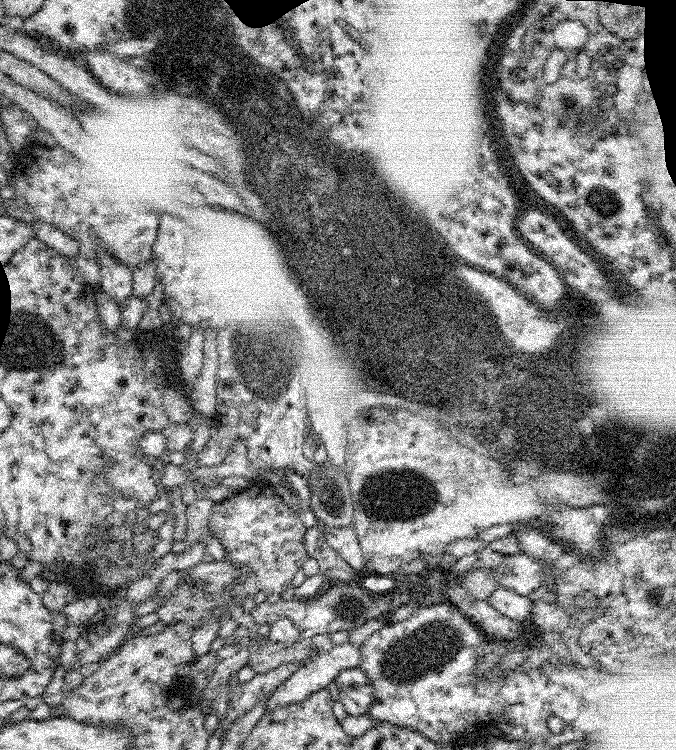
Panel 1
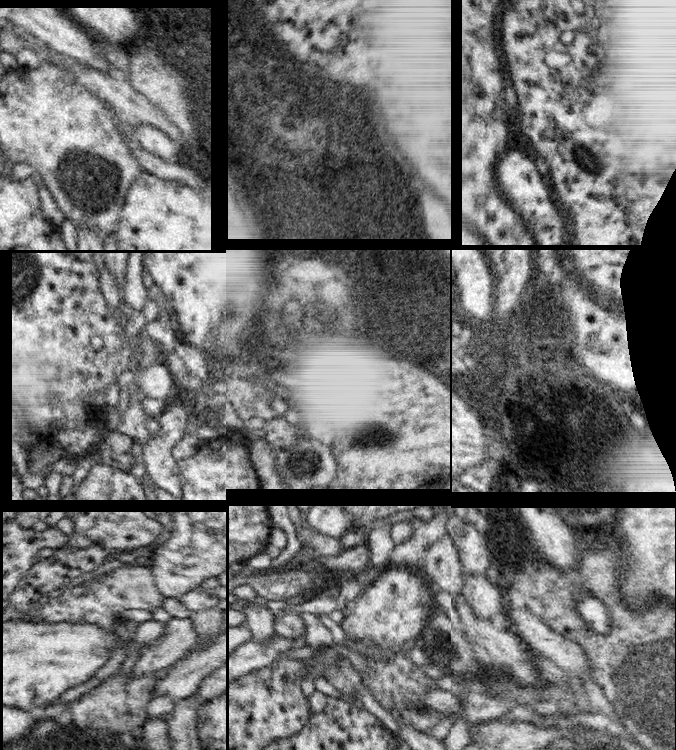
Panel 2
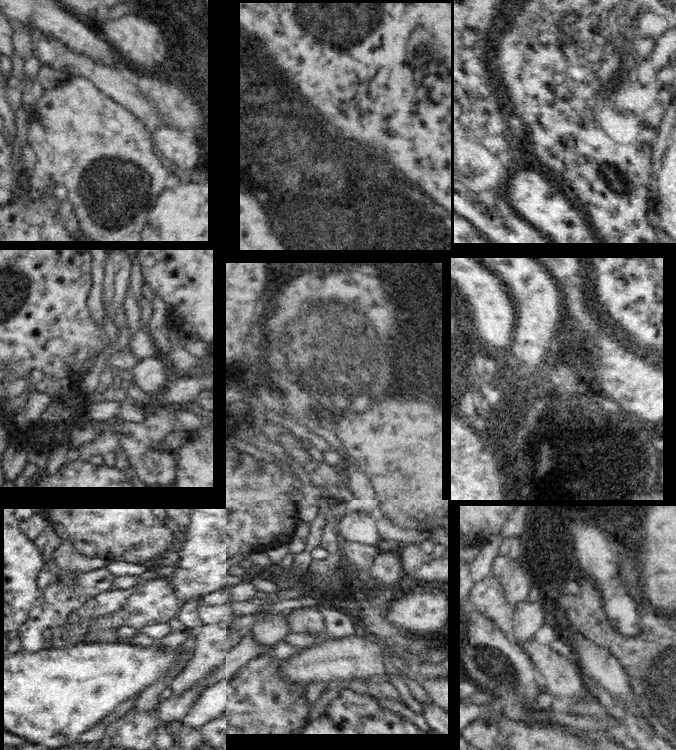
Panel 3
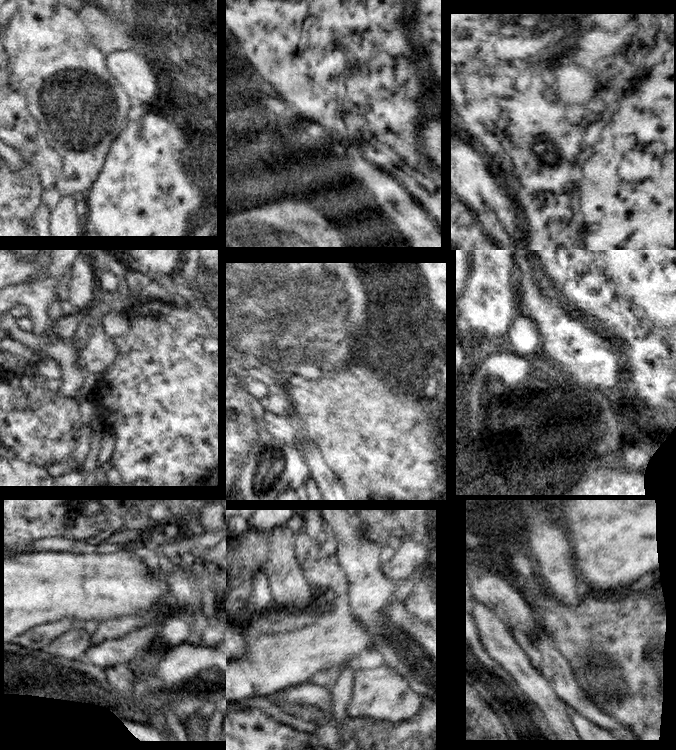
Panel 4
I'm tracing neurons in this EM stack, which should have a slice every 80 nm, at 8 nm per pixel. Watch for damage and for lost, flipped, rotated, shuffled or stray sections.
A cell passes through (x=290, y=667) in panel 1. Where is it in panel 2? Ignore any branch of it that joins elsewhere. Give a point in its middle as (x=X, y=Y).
(x=182, y=684)

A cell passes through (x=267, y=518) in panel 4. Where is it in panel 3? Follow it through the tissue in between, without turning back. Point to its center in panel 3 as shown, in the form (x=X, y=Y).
(x=361, y=527)

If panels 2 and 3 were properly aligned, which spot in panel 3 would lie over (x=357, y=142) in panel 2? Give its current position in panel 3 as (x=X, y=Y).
(x=379, y=177)

